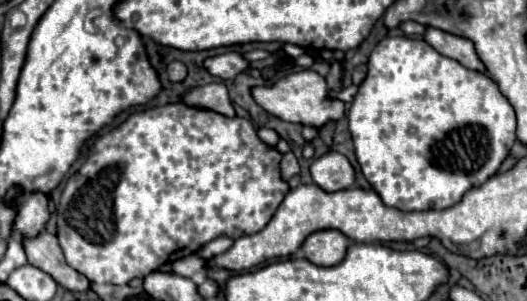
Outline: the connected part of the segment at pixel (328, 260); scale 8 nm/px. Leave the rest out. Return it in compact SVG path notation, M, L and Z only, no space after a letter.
M335 229L311 233L303 243L303 253L315 265L331 267L343 261L349 247L349 239Z

